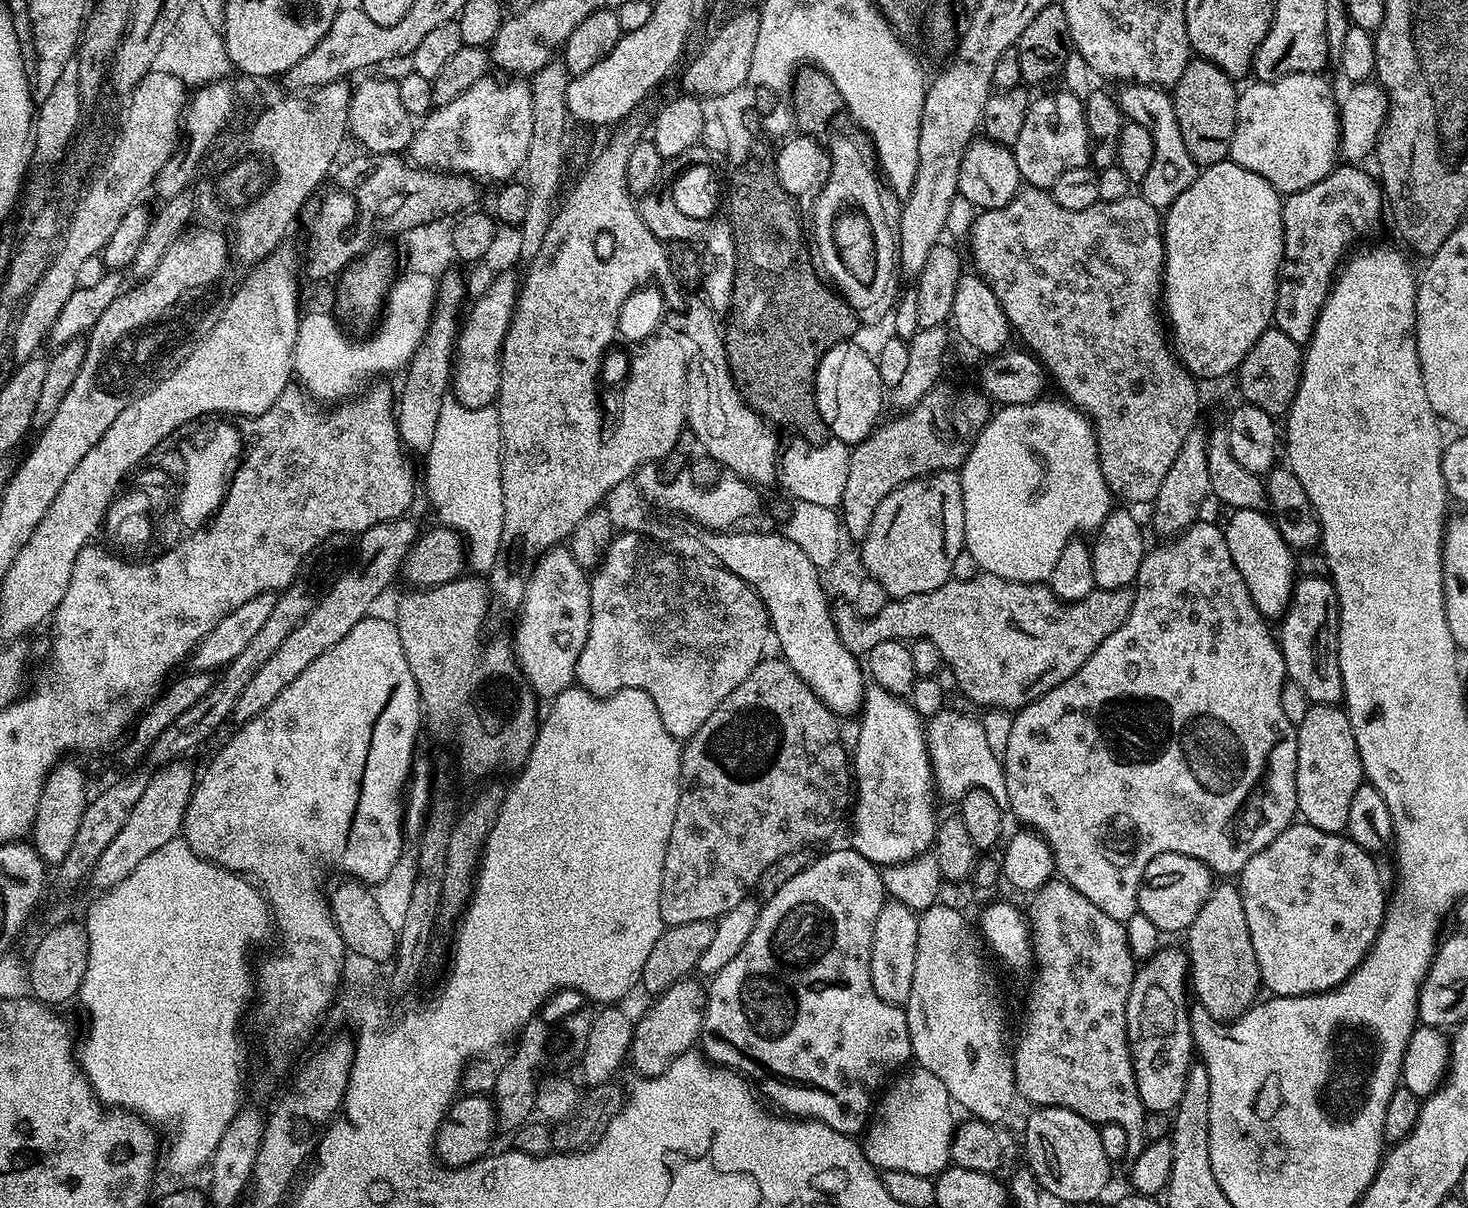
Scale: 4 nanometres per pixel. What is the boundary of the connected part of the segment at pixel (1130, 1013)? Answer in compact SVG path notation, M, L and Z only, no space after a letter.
M1160 946L1136 969L1126 1006L1126 1026L1138 1094L1148 1112L1171 1113L1175 1109L1194 1063L1189 984L1190 961L1183 947Z

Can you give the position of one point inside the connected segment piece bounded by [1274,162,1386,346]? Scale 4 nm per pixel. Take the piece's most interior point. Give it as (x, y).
(1320, 223)

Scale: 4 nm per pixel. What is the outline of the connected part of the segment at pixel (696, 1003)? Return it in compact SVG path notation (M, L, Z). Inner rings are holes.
M685 978L653 1000L656 1001L645 1010L644 1017L635 1021L631 1045L642 1063L662 1068L673 1056L689 1051L695 1045L692 1043L699 1038L700 1031L705 1031L706 988L703 983L695 984L692 978Z

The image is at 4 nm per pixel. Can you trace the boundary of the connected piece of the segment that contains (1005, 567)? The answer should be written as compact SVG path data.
M1043 403L1009 404L993 411L968 457L958 469L960 493L964 503L964 548L974 558L977 569L1004 580L1044 582L1056 569L1058 554L1073 539L1076 527L1099 529L1114 504L1108 483L1100 469L1096 433L1089 421L1075 420L1052 408L1044 412Z

